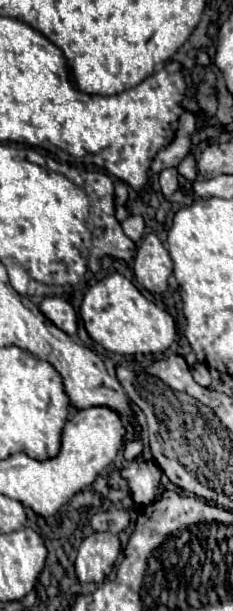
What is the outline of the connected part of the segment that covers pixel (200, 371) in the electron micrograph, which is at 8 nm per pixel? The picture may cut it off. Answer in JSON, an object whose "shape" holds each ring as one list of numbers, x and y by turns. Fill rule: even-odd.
{"shape":[[196,362,196,364,192,366,192,376,194,376,194,380,196,380,200,386,210,386,210,382,212,382,212,378,210,378,210,374,208,374,208,368,206,368,204,364,200,364,200,362]]}

